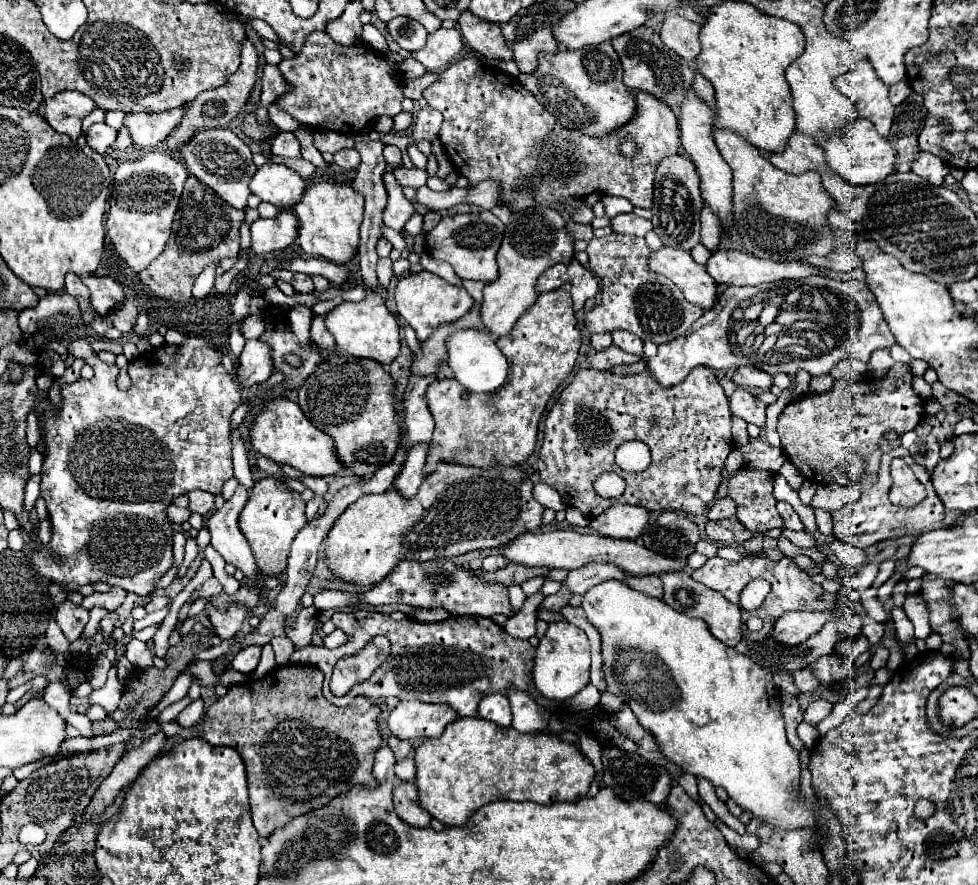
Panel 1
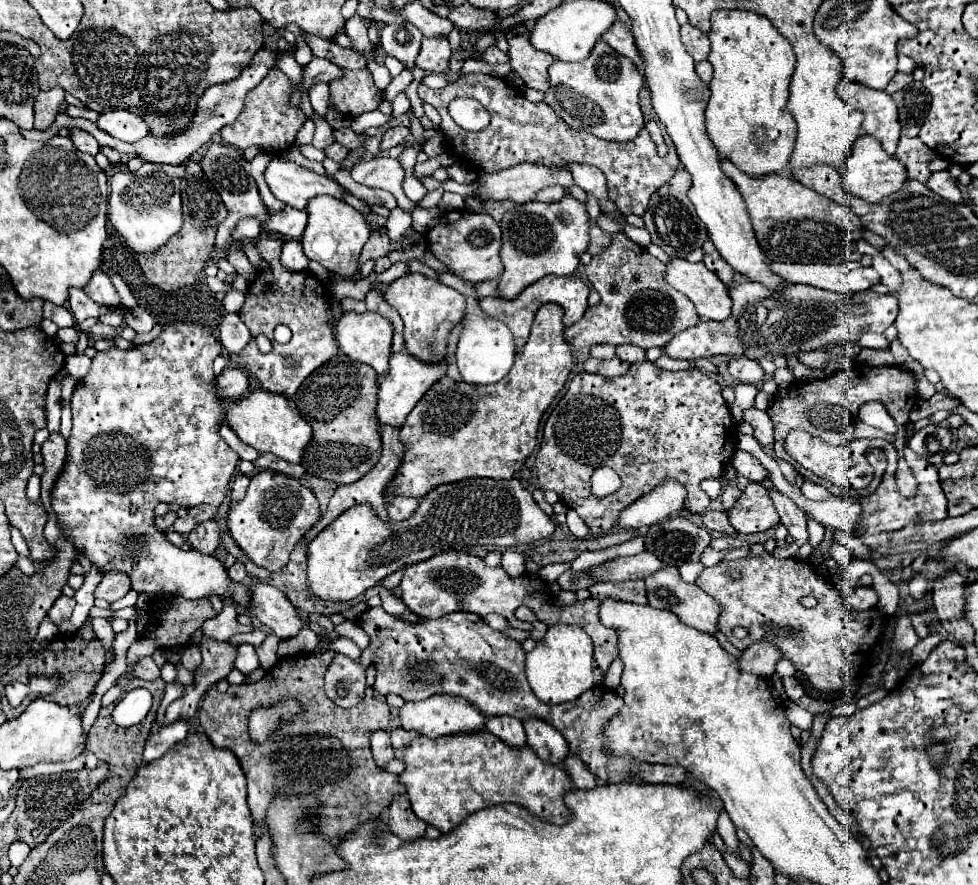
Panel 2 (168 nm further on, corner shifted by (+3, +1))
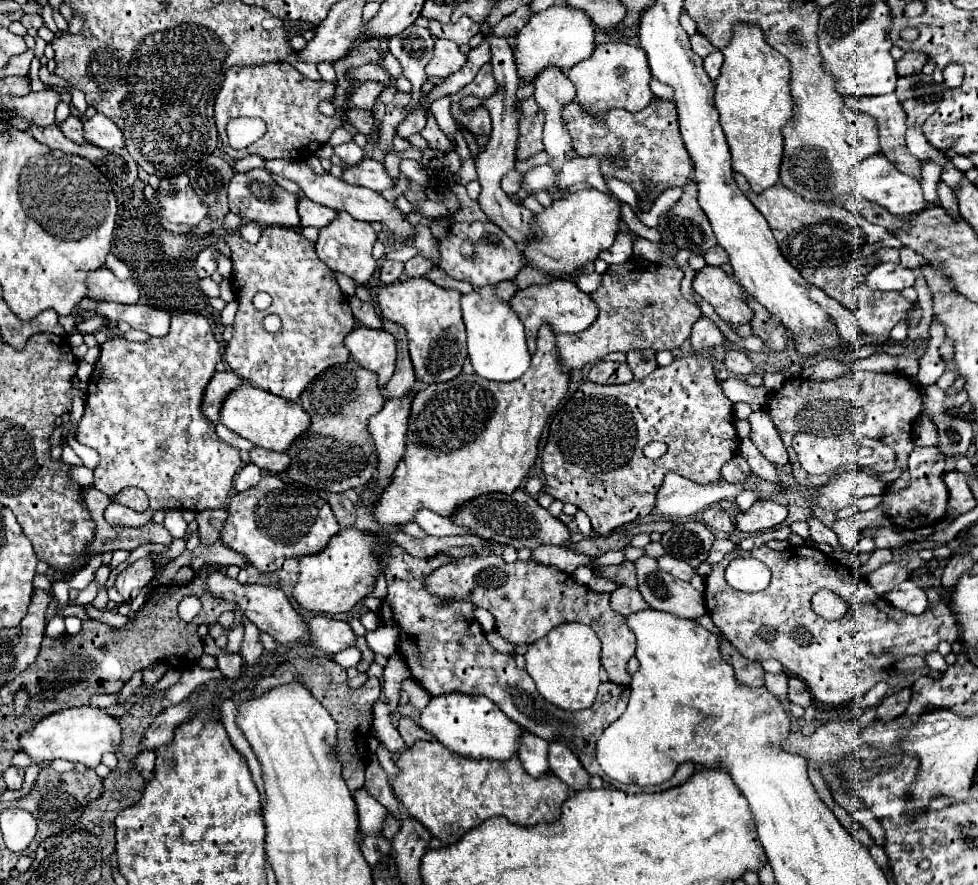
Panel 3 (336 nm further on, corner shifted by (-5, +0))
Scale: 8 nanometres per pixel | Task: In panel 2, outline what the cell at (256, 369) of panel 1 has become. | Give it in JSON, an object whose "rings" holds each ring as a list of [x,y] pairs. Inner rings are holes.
{"rings":[[[229,367],[217,377],[219,395],[221,397],[231,397],[231,399],[237,399],[237,397],[245,395],[247,389],[249,389],[249,383],[251,383],[251,379],[249,379],[247,371],[241,369],[241,367]]]}

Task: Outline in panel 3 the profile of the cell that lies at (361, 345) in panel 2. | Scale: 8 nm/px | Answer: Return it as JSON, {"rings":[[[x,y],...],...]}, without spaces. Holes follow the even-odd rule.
{"rings":[[[355,328],[345,338],[345,348],[367,370],[379,376],[377,384],[383,388],[395,370],[395,338],[385,330]]]}

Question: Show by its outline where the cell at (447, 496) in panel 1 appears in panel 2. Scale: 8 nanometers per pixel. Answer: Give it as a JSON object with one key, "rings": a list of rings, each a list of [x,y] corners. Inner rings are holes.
{"rings":[[[463,479],[459,483],[443,483],[439,487],[435,487],[433,491],[429,491],[421,501],[419,501],[419,507],[415,509],[415,515],[411,515],[409,519],[405,521],[383,521],[379,519],[375,513],[373,513],[373,507],[371,505],[359,505],[359,507],[351,507],[351,511],[345,511],[343,515],[339,515],[331,525],[327,525],[309,545],[307,545],[307,579],[309,579],[309,589],[313,595],[321,597],[321,599],[331,599],[331,601],[349,601],[349,599],[355,599],[357,595],[365,593],[367,589],[375,587],[379,581],[383,581],[387,575],[403,569],[405,565],[411,565],[411,563],[421,563],[437,553],[443,553],[443,551],[461,551],[463,547],[471,547],[471,545],[493,545],[493,547],[513,547],[513,545],[529,545],[533,541],[539,541],[539,539],[547,539],[551,537],[551,533],[555,531],[555,523],[551,521],[549,515],[545,515],[541,511],[541,507],[537,505],[537,501],[533,499],[531,491],[519,481],[519,479]]]}

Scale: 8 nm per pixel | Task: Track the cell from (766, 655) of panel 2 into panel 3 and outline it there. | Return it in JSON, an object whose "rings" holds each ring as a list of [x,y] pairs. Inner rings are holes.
{"rings":[[[721,638],[719,640],[719,650],[721,650],[721,656],[727,664],[733,666],[735,670],[735,678],[739,684],[745,684],[749,688],[759,688],[763,684],[763,668],[759,662],[751,662],[747,658],[743,658],[733,646],[729,640]]]}

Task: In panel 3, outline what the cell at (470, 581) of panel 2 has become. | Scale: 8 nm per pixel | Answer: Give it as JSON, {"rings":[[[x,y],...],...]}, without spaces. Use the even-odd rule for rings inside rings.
{"rings":[[[497,554],[465,556],[437,568],[425,584],[433,594],[441,598],[467,598],[475,606],[487,608],[495,616],[497,632],[513,646],[531,644],[563,622],[587,624],[595,630],[603,644],[601,664],[607,670],[609,680],[625,686],[631,682],[627,662],[635,654],[635,634],[631,632],[631,628],[627,628],[625,616],[617,614],[609,606],[607,592],[589,592],[589,588],[577,584],[573,576],[561,572],[555,566],[543,566],[535,560],[517,560],[513,564],[507,564]]]}

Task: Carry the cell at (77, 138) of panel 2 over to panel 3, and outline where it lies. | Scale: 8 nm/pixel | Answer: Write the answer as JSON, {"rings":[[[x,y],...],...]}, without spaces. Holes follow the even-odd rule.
{"rings":[[[69,116],[65,122],[57,124],[57,128],[59,128],[69,140],[73,140],[75,144],[85,144],[85,138],[83,138],[83,124],[81,124],[79,118]]]}

